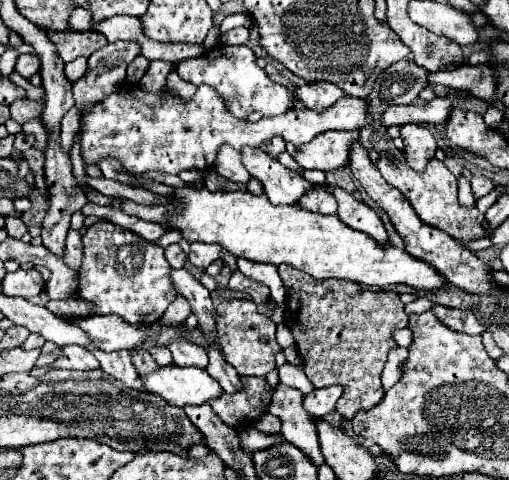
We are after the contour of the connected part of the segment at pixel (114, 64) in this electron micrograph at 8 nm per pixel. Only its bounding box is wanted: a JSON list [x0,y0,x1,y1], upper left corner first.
[73,41,141,113]

